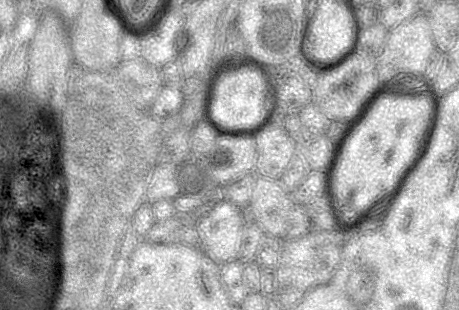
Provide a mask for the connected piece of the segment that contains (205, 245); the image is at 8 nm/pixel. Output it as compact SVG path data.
M228 201L197 224L203 251L218 264L239 260L243 228L238 207Z

